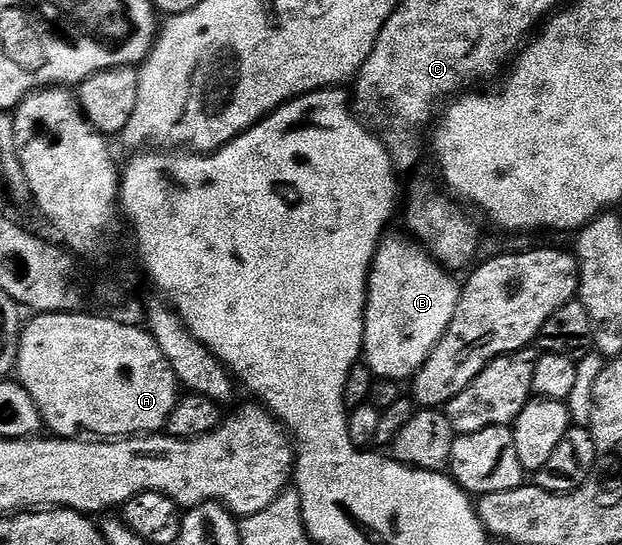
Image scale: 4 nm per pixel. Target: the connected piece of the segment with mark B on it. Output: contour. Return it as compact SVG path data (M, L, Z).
M386 234L377 247L373 264L369 266L369 291L365 295L363 362L373 370L378 379L412 380L423 361L427 361L431 349L435 349L435 345L447 333L447 325L451 325L451 317L455 317L455 309L461 296L461 287L453 280L456 278L420 243L408 234L405 235Z

